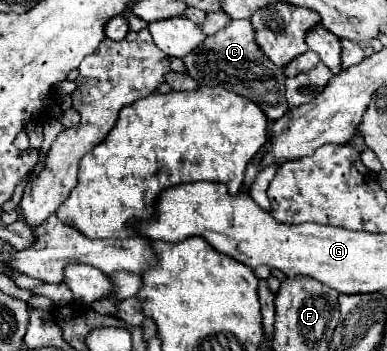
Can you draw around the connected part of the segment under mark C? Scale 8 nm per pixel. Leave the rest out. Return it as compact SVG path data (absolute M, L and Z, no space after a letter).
M249 19L231 21L223 31L207 37L197 51L191 51L183 59L187 73L203 87L225 87L237 95L253 101L267 119L275 121L287 113L285 103L285 75L283 71L263 55L263 49L255 43L255 29Z

